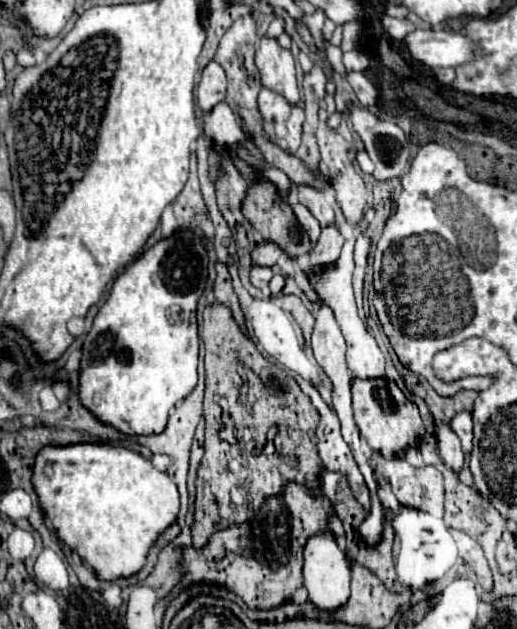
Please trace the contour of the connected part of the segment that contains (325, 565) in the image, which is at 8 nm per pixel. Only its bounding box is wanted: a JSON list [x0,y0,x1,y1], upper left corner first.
[304,534,350,612]

